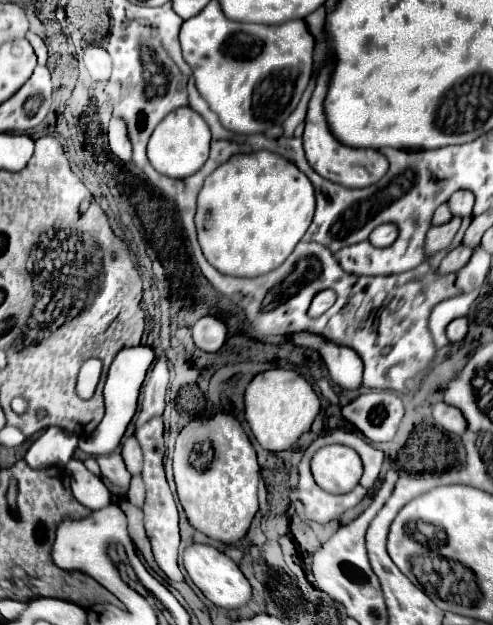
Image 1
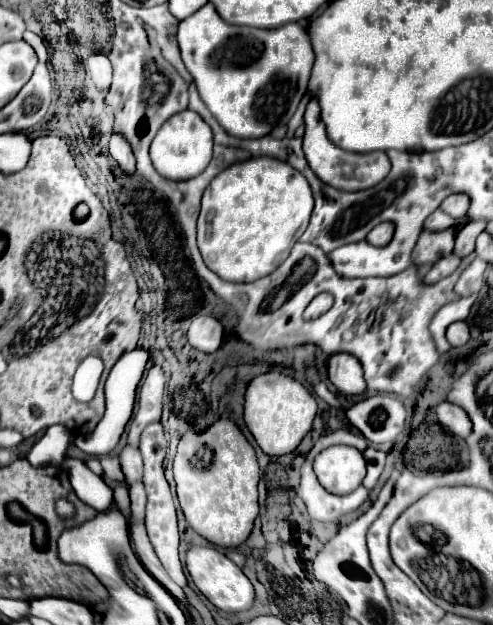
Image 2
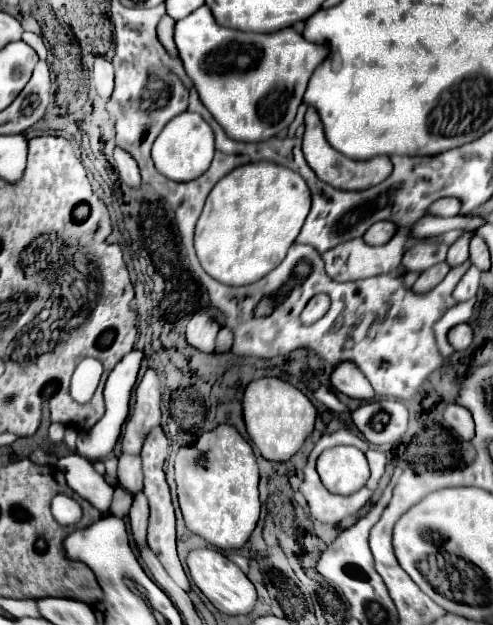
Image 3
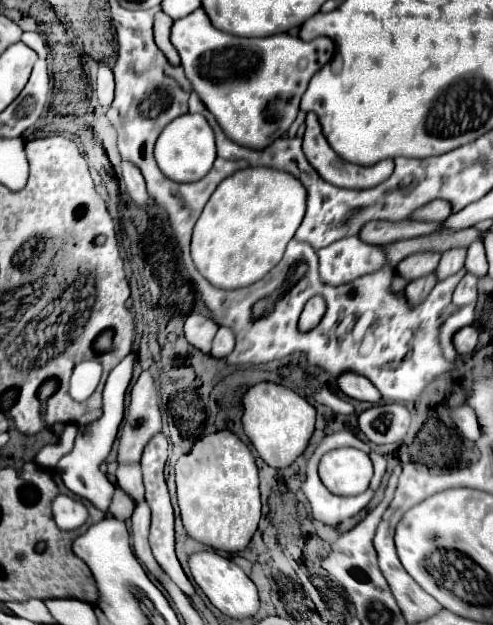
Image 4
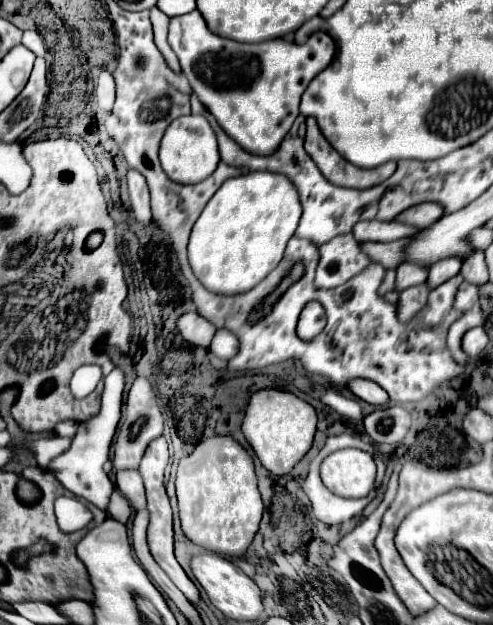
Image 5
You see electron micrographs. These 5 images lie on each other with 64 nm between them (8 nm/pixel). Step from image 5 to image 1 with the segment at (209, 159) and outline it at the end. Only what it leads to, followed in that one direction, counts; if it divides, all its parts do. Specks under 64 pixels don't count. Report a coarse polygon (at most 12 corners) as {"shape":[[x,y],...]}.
{"shape":[[192,108],[162,120],[150,164],[186,178],[206,164],[212,134]]}

